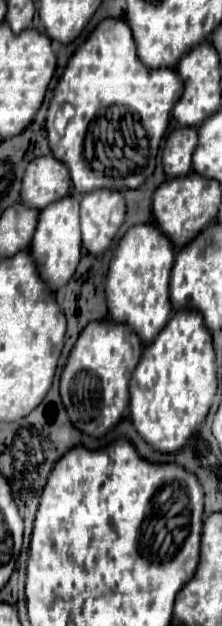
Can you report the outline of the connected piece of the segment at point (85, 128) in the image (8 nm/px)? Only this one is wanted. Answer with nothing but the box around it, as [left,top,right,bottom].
[45,20,183,194]

